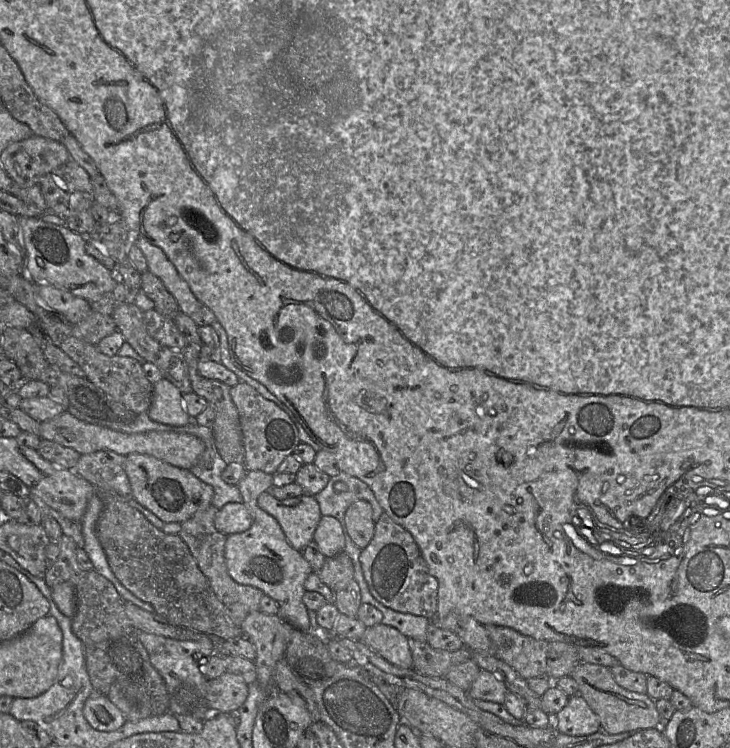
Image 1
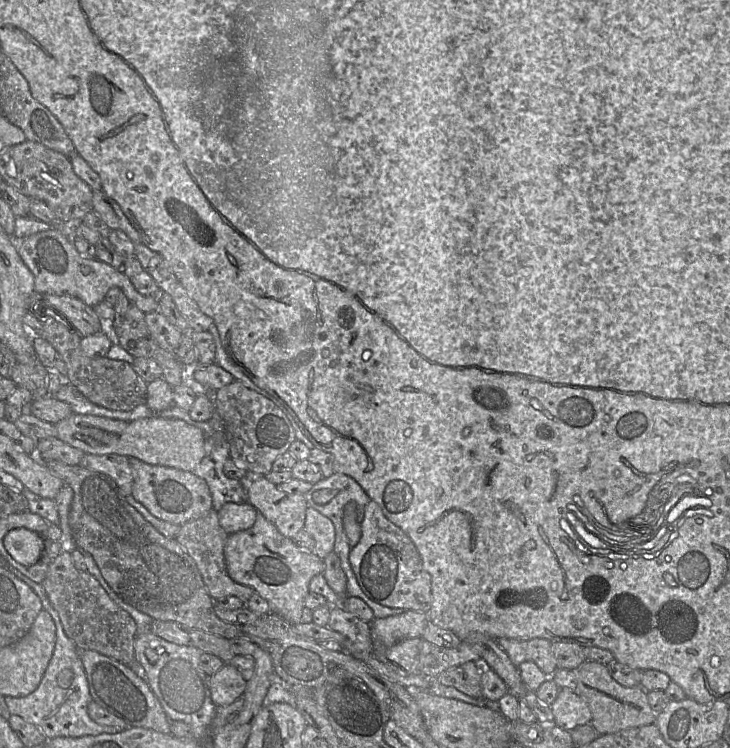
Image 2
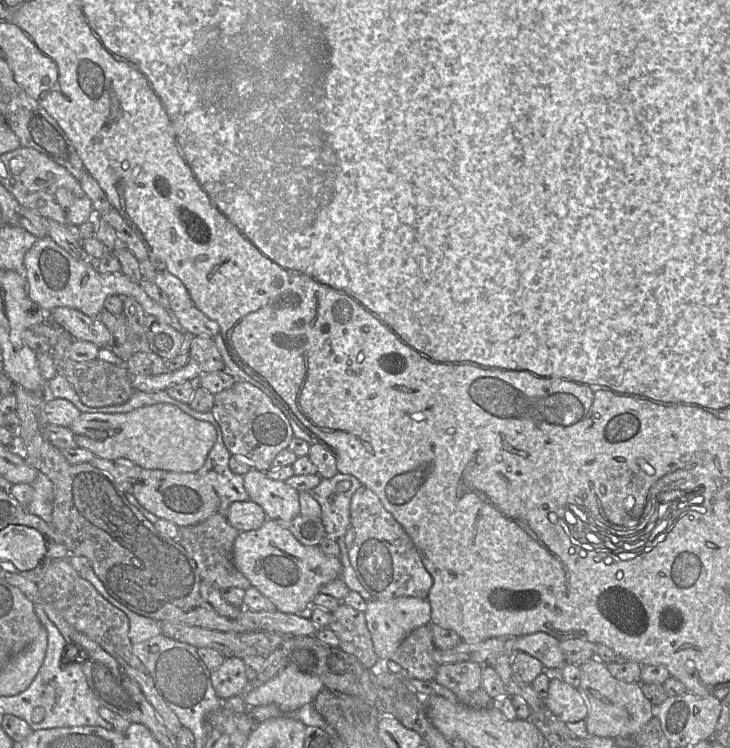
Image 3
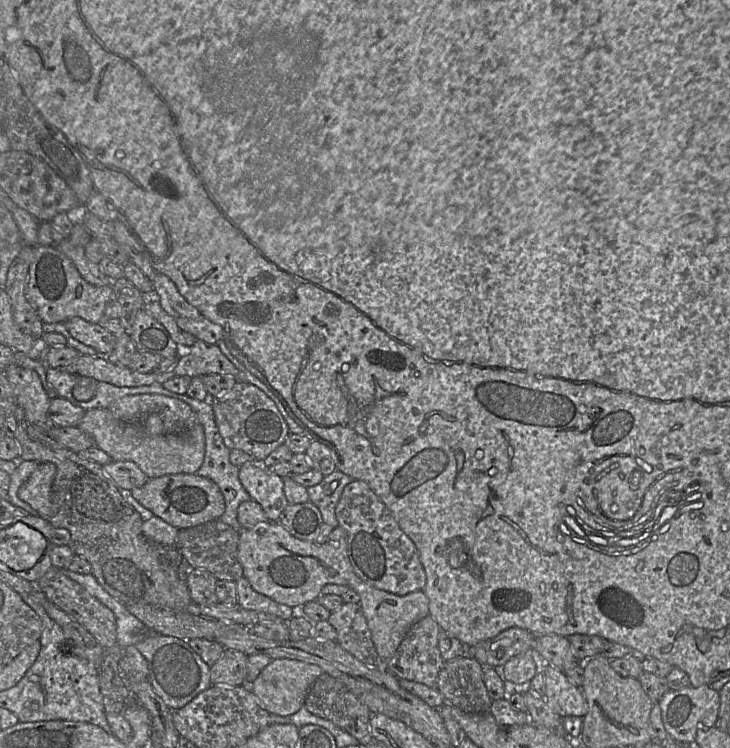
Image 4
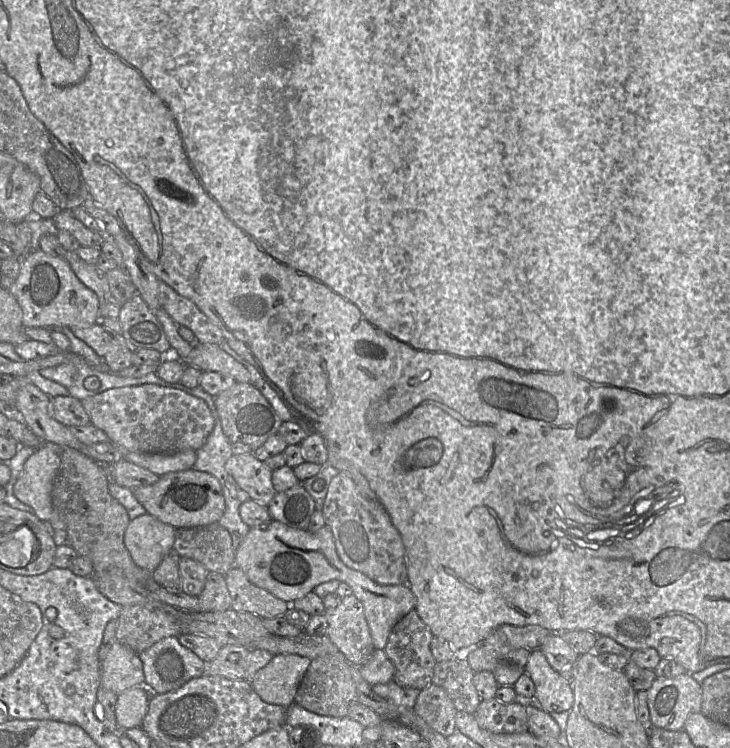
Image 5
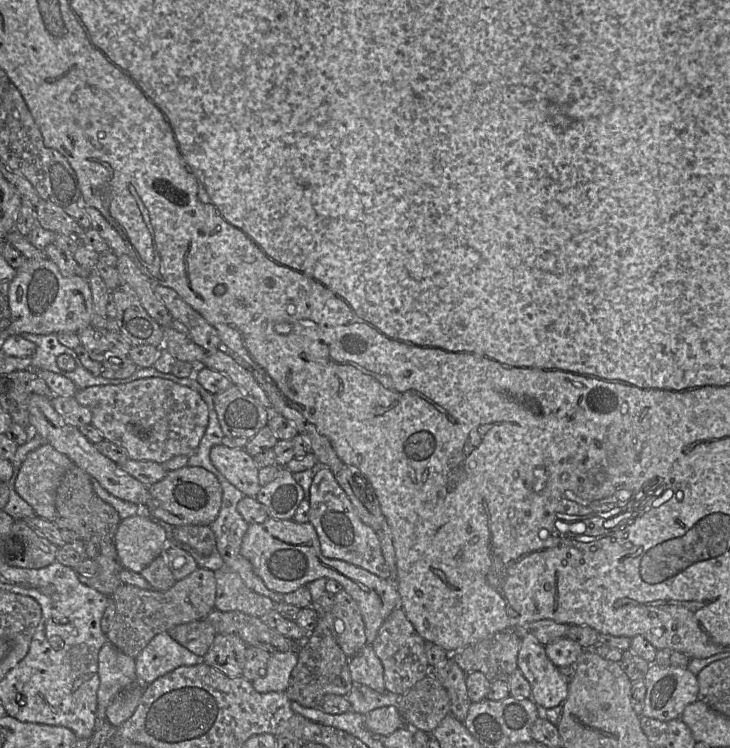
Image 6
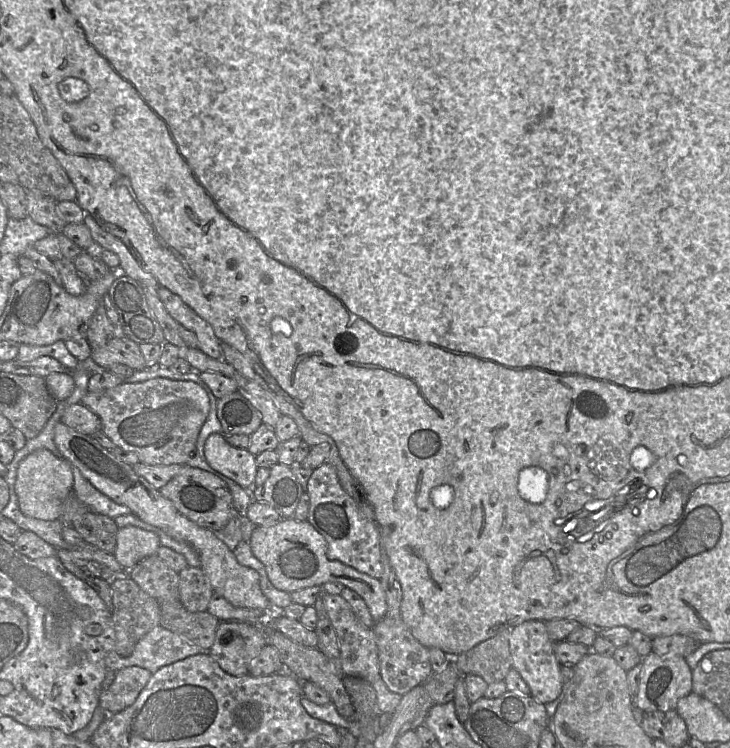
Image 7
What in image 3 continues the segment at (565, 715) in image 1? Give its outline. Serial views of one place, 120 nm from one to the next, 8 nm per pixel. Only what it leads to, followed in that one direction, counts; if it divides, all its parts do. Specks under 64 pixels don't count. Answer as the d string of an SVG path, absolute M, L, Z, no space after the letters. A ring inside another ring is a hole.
M551 674L545 706L563 723L585 720L588 704L578 688Z

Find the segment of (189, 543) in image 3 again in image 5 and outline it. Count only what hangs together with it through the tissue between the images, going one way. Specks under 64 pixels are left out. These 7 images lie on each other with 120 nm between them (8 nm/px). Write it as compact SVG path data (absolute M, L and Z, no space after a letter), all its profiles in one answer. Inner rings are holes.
M218 522L176 529L173 550L201 563L210 572L225 575L235 566L231 535Z

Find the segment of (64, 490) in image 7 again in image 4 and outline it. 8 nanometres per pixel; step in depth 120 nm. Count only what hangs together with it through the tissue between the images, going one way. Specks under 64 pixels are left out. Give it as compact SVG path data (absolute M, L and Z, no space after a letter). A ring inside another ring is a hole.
M40 463L18 491L19 498L46 520L52 516L52 485L55 474L54 464Z

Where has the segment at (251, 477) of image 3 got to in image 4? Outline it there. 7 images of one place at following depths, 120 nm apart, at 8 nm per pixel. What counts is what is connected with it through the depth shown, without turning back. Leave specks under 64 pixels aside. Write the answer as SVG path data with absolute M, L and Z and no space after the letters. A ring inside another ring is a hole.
M257 461L239 467L239 479L252 500L264 510L271 522L278 522L289 502L284 494L284 480Z

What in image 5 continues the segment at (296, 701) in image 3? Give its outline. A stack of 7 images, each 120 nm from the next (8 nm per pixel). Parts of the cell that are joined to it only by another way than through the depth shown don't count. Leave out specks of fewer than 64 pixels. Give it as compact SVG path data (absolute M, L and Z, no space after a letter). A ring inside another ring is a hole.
M277 654L257 671L251 685L266 703L289 708L311 659L296 654Z

